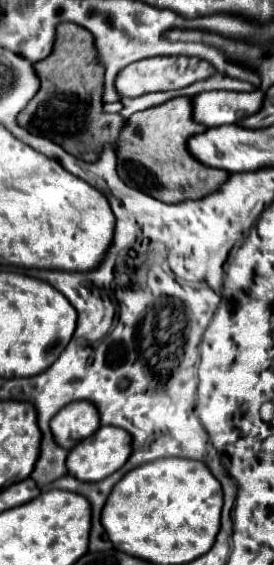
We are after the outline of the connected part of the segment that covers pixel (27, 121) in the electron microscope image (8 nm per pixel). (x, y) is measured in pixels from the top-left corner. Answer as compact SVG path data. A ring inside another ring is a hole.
M61 23L61 25L57 25L57 37L55 37L53 51L45 59L33 63L33 69L35 69L39 81L41 81L41 87L39 87L37 95L27 103L25 111L21 111L17 115L17 123L21 127L25 127L31 133L37 133L37 135L43 135L43 137L55 141L57 145L61 145L65 151L69 151L71 155L75 155L79 159L83 159L83 155L85 155L89 161L97 159L103 143L111 143L111 145L117 143L117 135L119 135L125 119L121 119L119 115L103 113L103 103L101 103L103 67L95 59L93 35L89 35L89 31L85 31L83 27L77 27L75 23ZM83 139L89 141L89 149L91 149L89 153L85 153Z

